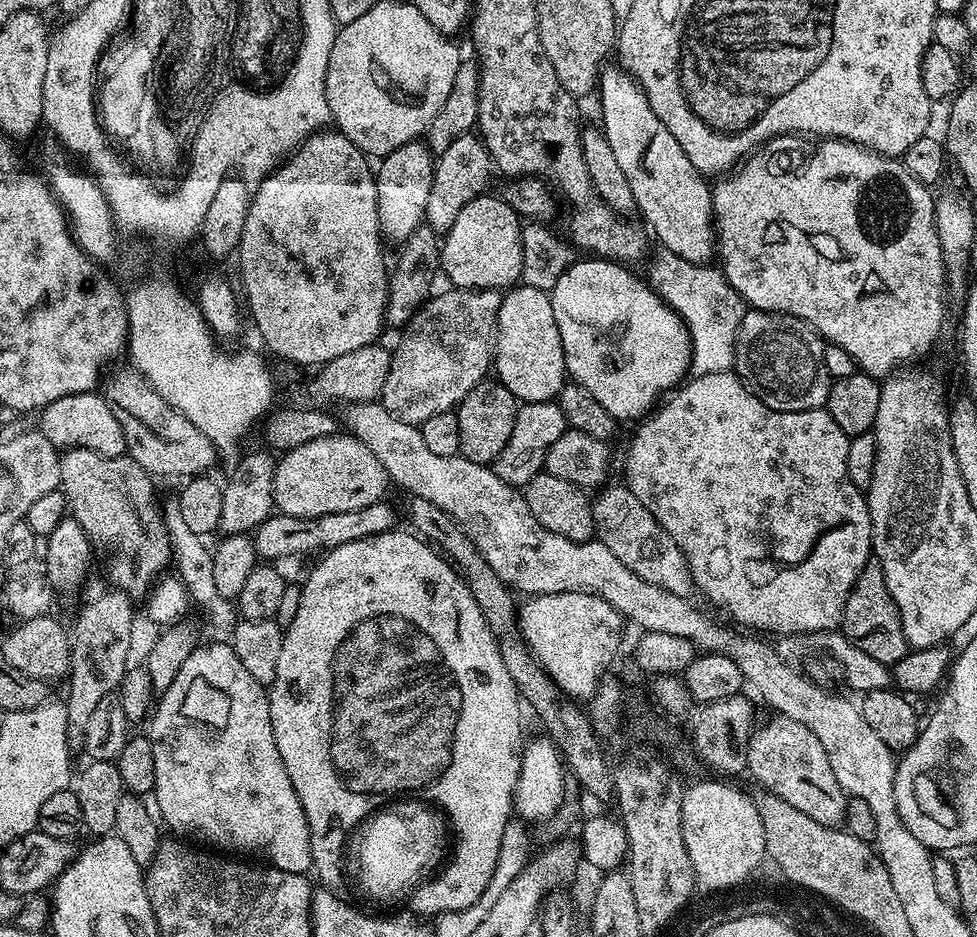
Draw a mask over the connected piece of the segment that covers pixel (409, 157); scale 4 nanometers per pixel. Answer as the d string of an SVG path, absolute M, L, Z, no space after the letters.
M420 140L406 142L406 146L398 146L390 155L379 161L380 169L375 169L377 222L385 241L403 242L419 224L425 223L426 201L430 198L430 186L434 182L434 153L427 143Z

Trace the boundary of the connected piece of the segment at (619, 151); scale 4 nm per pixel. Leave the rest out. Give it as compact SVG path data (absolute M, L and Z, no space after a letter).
M619 66L605 67L598 81L598 96L599 92L601 120L599 123L606 134L606 142L610 142L610 147L618 157L622 174L626 174L626 182L630 182L630 194L634 194L636 212L644 215L643 223L650 229L651 235L655 239L657 236L660 239L659 243L674 254L678 254L678 258L686 258L686 262L695 264L708 264L718 248L709 181L696 169L694 162L690 162L682 146L678 146L678 138L674 138L674 134L670 134L670 130L662 126L662 118L654 114L646 94L629 72Z

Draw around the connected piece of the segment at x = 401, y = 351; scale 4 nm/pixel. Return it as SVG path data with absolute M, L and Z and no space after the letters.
M452 286L447 290L449 292L436 292L416 309L415 315L403 329L404 337L401 338L400 345L396 352L394 348L391 353L392 361L380 387L378 403L387 412L394 414L398 422L419 426L426 422L426 418L434 418L434 414L453 411L464 401L466 394L470 394L470 390L474 390L474 386L478 386L489 375L493 367L501 293L494 288L473 290Z

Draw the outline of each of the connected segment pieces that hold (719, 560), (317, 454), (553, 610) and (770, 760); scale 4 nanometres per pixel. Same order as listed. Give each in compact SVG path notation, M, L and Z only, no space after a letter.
M729 370L718 374L692 376L687 382L681 383L640 426L632 436L628 457L624 460L624 476L628 479L625 480L626 487L632 491L634 498L638 498L638 502L651 507L656 513L658 523L671 534L674 542L678 542L688 560L692 581L696 583L697 589L701 593L704 591L718 607L725 608L737 625L760 634L803 634L835 629L841 623L848 591L852 589L858 574L873 555L872 519L865 493L858 486L854 486L854 482L850 482L850 474L846 474L846 450L850 438L842 430L842 426L838 426L838 422L830 418L827 407L801 412L767 408L759 395L735 371Z
M337 434L314 438L306 446L283 453L276 460L272 502L277 513L294 518L322 518L322 514L342 514L346 510L362 510L362 506L379 504L385 499L384 491L390 488L390 481L382 462L374 458L374 450L351 434Z
M559 592L525 600L518 608L519 629L537 663L565 696L591 698L602 679L604 664L610 663L620 648L624 617L593 592Z
M779 714L769 715L764 725L757 727L748 740L746 772L765 792L773 792L782 802L790 802L794 810L802 810L814 822L831 828L843 825L848 796L842 790L834 770L830 770L830 758L822 750L822 742L794 718Z

